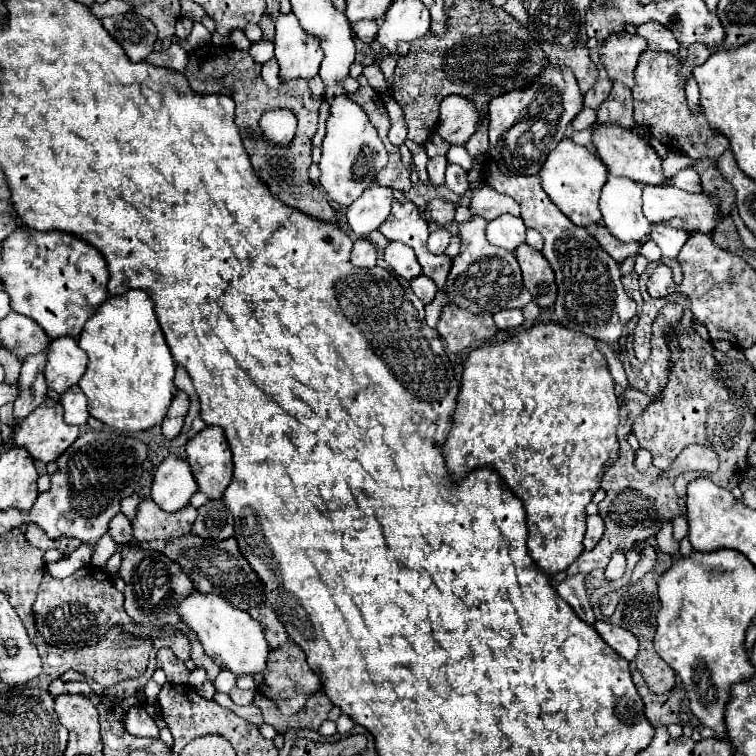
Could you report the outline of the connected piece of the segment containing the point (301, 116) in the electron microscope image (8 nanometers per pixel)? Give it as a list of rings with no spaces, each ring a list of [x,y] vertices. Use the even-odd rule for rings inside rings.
[[[210,43],[210,45],[200,47],[200,49],[190,53],[190,61],[188,61],[184,75],[186,75],[192,89],[194,89],[194,85],[208,85],[208,87],[210,85],[224,85],[226,87],[226,91],[230,93],[230,97],[236,103],[236,127],[240,131],[246,153],[252,161],[254,173],[270,189],[272,197],[276,197],[278,201],[310,215],[314,219],[336,223],[336,211],[330,207],[328,199],[322,195],[322,191],[318,191],[314,187],[314,183],[308,177],[308,169],[312,165],[310,139],[318,127],[318,107],[320,107],[322,99],[314,97],[310,87],[308,87],[308,81],[302,81],[302,79],[300,81],[296,79],[294,83],[282,83],[280,91],[272,91],[270,87],[264,85],[264,81],[260,77],[260,69],[262,69],[262,65],[258,65],[248,55],[248,51],[238,51],[232,45],[216,47]],[[196,73],[202,73],[202,75],[196,75]],[[272,105],[290,109],[298,119],[296,137],[286,147],[272,147],[262,133],[260,117],[264,111],[272,109]]]

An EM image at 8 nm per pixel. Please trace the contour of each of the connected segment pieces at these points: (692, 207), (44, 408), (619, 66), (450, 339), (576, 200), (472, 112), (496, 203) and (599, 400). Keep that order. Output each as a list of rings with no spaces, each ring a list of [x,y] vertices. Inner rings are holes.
[[[642,185],[644,215],[650,221],[670,221],[672,217],[682,217],[686,221],[686,231],[710,233],[718,225],[718,199],[708,199],[708,195],[688,195],[678,187],[662,185]]]
[[[46,399],[14,427],[14,445],[24,447],[42,463],[56,461],[80,435],[80,429],[62,419],[60,401]]]
[[[622,31],[618,35],[610,35],[602,43],[600,61],[612,81],[620,81],[628,89],[634,89],[636,87],[634,69],[644,51],[646,51],[646,39]]]
[[[444,307],[436,329],[440,339],[446,343],[446,349],[454,353],[470,347],[472,343],[486,341],[498,331],[492,315],[474,315],[460,307]]]
[[[562,139],[556,149],[552,149],[538,173],[542,189],[552,199],[552,203],[578,227],[588,227],[600,221],[598,197],[606,183],[606,165],[590,153],[586,147],[576,145],[572,139]]]
[[[448,95],[440,103],[440,119],[436,133],[450,143],[450,147],[464,145],[476,131],[478,115],[476,109],[458,95]]]
[[[480,181],[478,187],[474,187],[472,191],[472,199],[470,199],[470,207],[472,211],[476,211],[478,215],[490,219],[496,219],[502,213],[510,213],[520,217],[520,207],[514,199],[494,191],[494,187],[490,187],[486,181]]]
[[[538,323],[526,331],[520,331],[520,335],[510,341],[482,345],[482,347],[470,351],[470,355],[464,363],[458,405],[454,411],[454,427],[444,443],[444,459],[446,459],[448,471],[454,473],[456,479],[462,479],[462,475],[472,471],[474,467],[492,467],[492,469],[500,471],[500,477],[504,479],[504,483],[524,503],[524,509],[528,515],[526,523],[528,523],[528,531],[530,531],[530,535],[528,535],[530,557],[542,571],[546,571],[548,575],[554,575],[558,571],[564,571],[582,553],[582,535],[586,531],[586,511],[584,509],[592,501],[592,495],[598,491],[600,481],[604,479],[604,473],[618,459],[618,437],[616,437],[618,411],[620,411],[620,405],[618,405],[618,397],[614,395],[614,381],[612,381],[606,357],[598,351],[596,341],[592,337],[566,329],[560,323]]]

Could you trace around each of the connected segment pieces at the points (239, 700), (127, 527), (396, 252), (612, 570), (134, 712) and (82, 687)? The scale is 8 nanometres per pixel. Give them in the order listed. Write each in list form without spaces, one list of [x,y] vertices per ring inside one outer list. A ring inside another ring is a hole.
[[[234,687],[234,689],[230,691],[230,697],[232,697],[232,701],[234,701],[236,705],[252,705],[254,695],[256,695],[256,691],[242,691],[242,689],[238,689],[238,687]]]
[[[118,513],[118,515],[110,521],[108,535],[110,535],[118,545],[126,545],[126,543],[130,543],[130,541],[134,539],[134,535],[132,535],[132,525],[130,525],[130,521],[128,521],[122,513]]]
[[[388,243],[384,249],[384,261],[398,277],[404,277],[408,281],[414,279],[418,273],[422,273],[414,249],[410,249],[404,243]]]
[[[614,553],[608,567],[606,567],[606,571],[604,571],[604,575],[606,575],[608,581],[616,581],[624,573],[626,573],[626,557],[622,553]]]
[[[130,707],[124,713],[124,727],[134,737],[158,737],[154,719],[142,707]]]
[[[70,681],[70,683],[66,683],[66,691],[80,693],[82,697],[94,697],[94,691],[90,689],[90,685],[86,681]]]

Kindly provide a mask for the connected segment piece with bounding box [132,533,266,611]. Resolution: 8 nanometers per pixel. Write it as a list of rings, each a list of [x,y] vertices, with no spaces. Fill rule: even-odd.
[[[190,533],[190,535],[174,537],[174,539],[156,539],[148,543],[132,541],[132,543],[144,549],[160,551],[168,555],[172,561],[176,561],[178,565],[182,565],[182,569],[186,571],[186,575],[190,577],[190,581],[200,593],[214,593],[242,611],[250,611],[252,607],[260,607],[266,603],[266,587],[256,575],[256,571],[250,569],[250,563],[240,553],[238,541],[234,537],[216,541],[216,539],[202,539]]]

